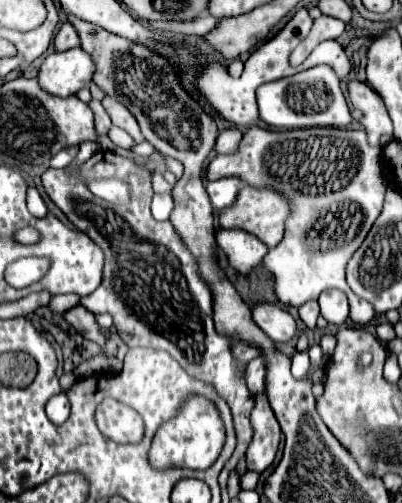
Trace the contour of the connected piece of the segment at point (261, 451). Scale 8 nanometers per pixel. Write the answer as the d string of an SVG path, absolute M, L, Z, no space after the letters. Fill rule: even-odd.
M261 392L255 396L251 424L253 424L253 440L247 448L247 466L249 470L263 472L275 460L281 440L281 428L273 410L269 408L267 396Z

